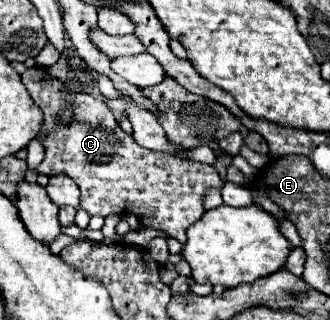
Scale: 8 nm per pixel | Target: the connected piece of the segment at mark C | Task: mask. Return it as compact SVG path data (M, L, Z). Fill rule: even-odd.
M27 68L21 78L33 102L43 110L43 124L35 140L41 140L45 158L37 172L47 176L67 174L73 178L81 190L81 208L87 210L89 216L107 218L113 212L135 214L141 226L163 232L165 236L151 240L147 250L155 262L167 262L167 238L177 238L181 244L187 240L185 230L205 212L205 194L223 188L219 172L211 164L181 160L165 152L141 148L131 134L121 130L103 100L97 100L91 94L65 90L63 82L49 76L43 68ZM67 96L73 96L73 118L69 124L59 118L61 108L67 104Z

